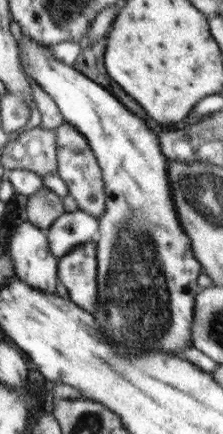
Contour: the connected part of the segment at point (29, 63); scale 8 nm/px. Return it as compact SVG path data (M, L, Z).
M16 32L19 39L18 45L20 46L20 60L22 70L26 73L29 79L32 79L34 83L40 85L45 93L48 93L53 101L60 109L61 115L64 117L64 121L77 128L77 131L85 137L92 149L95 159L98 161L103 181L105 183L105 209L104 212L98 217L99 236L96 242L96 259L97 259L97 308L93 312L93 316L97 320L98 326L107 335L106 340L117 344L120 348L129 350L137 350L140 352L146 351L162 351L173 352L180 355L182 349L189 345L192 345L191 326L192 319L194 318L194 306L197 293L201 291L198 284L198 278L201 276L202 266L197 262L193 253L192 245L187 232L183 231L181 227L178 213L176 212L176 205L172 201L172 189L170 188L169 176L168 176L168 160L166 155L162 155L162 149L160 146L159 137L143 123L143 119L139 119L137 115L133 115L123 103L117 101L117 97L113 97L105 87L101 87L99 83L91 81L89 77L83 75L80 71L77 71L71 64L65 64L61 60L53 56L53 52L50 46L44 46L31 39L20 40L20 34Z

